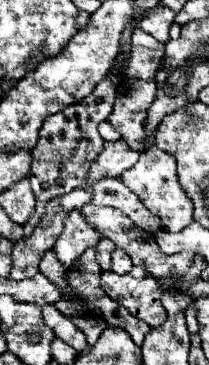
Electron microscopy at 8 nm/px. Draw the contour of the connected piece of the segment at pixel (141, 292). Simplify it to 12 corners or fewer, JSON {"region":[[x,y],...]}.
{"region":[[133,266],[101,288],[151,328],[167,320],[157,280]]}

